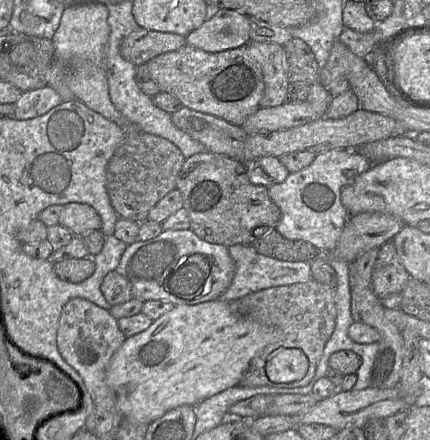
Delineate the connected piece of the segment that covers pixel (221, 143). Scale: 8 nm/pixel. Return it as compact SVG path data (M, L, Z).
M182 106L171 114L172 123L202 143L205 151L242 161L246 132L216 116Z

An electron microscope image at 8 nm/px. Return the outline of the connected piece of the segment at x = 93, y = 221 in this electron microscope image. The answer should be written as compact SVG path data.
M68 203L63 205L59 224L67 228L74 236L101 229L101 218L93 207L84 203Z

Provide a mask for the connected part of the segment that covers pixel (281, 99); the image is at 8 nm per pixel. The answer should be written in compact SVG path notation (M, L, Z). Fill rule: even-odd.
M250 41L247 46L262 70L264 93L259 106L276 107L285 103L289 82L283 46L255 41Z

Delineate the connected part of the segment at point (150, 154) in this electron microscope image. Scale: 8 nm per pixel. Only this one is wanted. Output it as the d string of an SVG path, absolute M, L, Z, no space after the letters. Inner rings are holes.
M137 129L127 131L106 168L106 190L117 215L138 223L147 220L155 204L176 188L176 178L185 159L181 151L165 138Z

